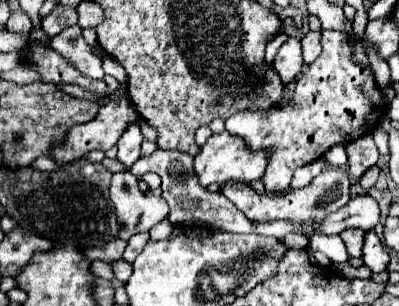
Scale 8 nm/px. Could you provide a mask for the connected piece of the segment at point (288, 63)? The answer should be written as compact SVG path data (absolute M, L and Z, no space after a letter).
M289 37L277 51L273 67L277 69L277 75L281 77L281 83L293 81L301 69L303 69L303 57L301 57L301 43L297 37Z

